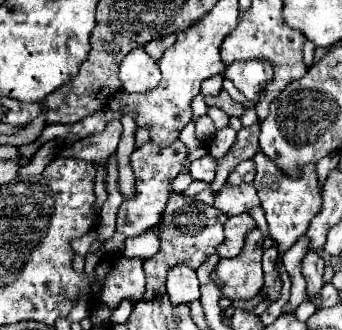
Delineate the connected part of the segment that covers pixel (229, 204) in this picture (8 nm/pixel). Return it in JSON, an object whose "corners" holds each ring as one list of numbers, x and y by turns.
{"corners":[[224,184,222,190,216,194,216,208,220,208,222,212,228,212,230,216,234,214,242,214,252,210,254,206,260,206,260,198,256,194,254,184,240,184,240,186,232,186,232,184]]}

